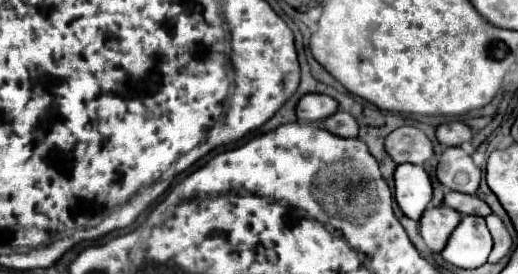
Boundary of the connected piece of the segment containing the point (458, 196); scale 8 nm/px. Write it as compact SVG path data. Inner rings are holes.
M448 191L444 197L444 203L452 209L456 209L462 215L480 215L486 217L490 215L490 207L478 199L476 195L466 195L466 193L458 193L458 191Z

